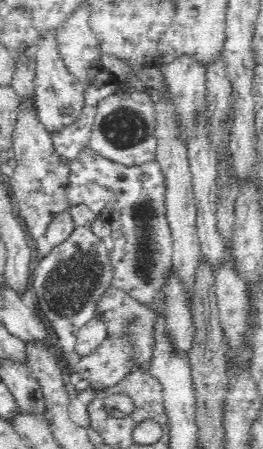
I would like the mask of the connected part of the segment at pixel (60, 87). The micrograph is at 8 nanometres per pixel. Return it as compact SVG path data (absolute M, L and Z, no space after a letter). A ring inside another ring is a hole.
M53 32L42 34L39 37L36 54L36 80L34 80L36 84L35 107L40 122L50 134L60 132L80 118L87 85L85 82L77 82L71 75L57 47L56 36Z

